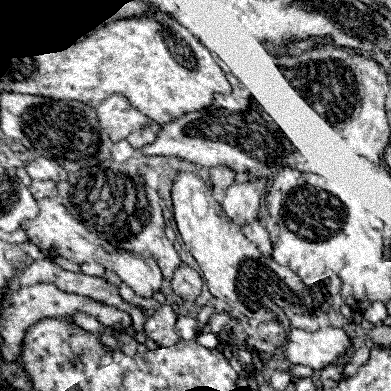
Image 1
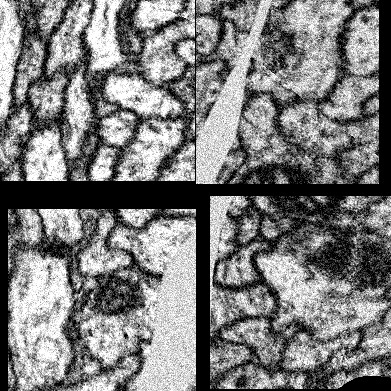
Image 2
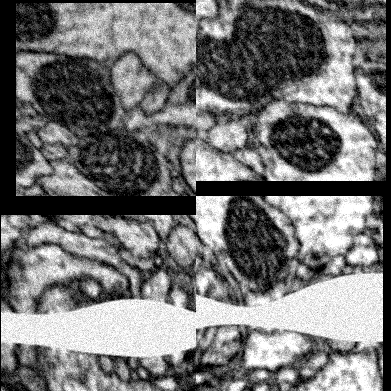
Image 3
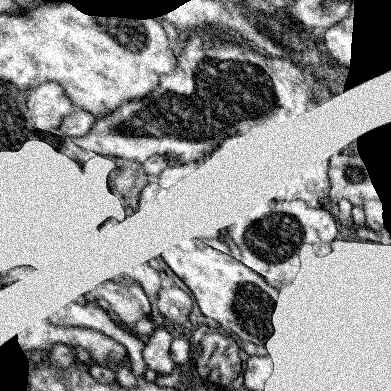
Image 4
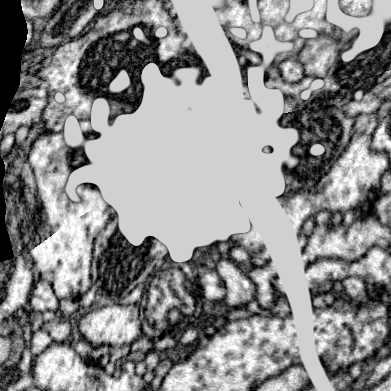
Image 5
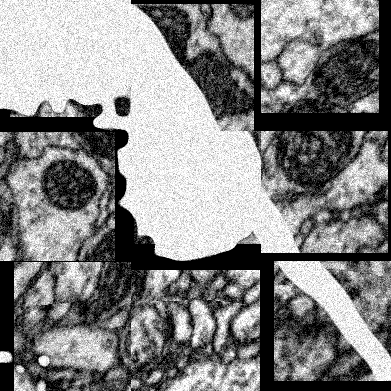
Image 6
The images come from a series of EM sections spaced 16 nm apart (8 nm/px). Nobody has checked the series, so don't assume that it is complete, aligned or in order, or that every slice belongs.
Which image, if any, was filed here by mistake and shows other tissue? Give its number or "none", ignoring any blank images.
2

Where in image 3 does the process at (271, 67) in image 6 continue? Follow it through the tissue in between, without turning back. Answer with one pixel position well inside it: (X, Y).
(154, 102)

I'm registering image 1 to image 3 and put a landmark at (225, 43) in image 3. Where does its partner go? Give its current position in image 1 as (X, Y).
(240, 112)

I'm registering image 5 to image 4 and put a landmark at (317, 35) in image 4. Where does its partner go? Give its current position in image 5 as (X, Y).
(38, 25)

